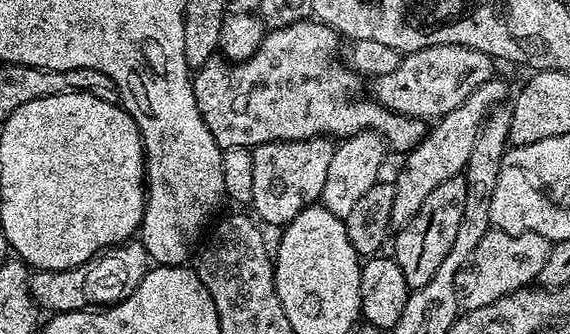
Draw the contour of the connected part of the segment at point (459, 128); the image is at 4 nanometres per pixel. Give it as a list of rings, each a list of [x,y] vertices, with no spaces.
[[[499,78],[482,82],[462,106],[450,110],[450,114],[440,117],[425,131],[424,140],[403,157],[404,165],[400,173],[394,177],[394,210],[390,210],[390,222],[393,229],[399,230],[410,222],[418,210],[422,210],[422,202],[430,198],[434,186],[446,182],[446,178],[454,178],[465,171],[470,161],[471,151],[474,150],[475,140],[479,138],[480,128],[488,117],[493,106],[503,105],[509,99],[508,84]]]

